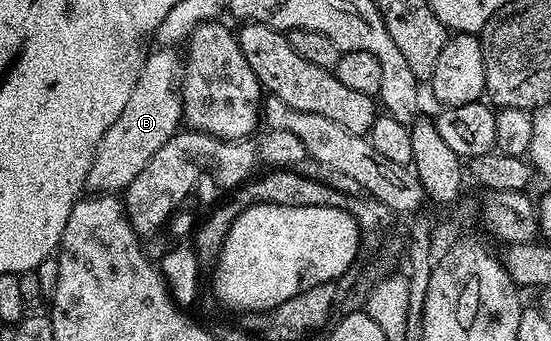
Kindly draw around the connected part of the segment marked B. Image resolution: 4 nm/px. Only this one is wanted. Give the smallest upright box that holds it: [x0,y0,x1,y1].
[86,47,183,194]

